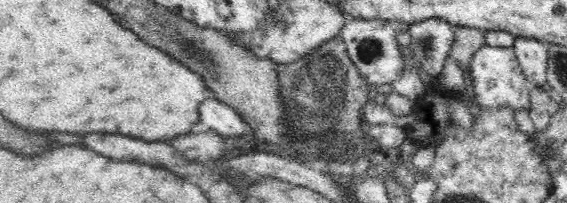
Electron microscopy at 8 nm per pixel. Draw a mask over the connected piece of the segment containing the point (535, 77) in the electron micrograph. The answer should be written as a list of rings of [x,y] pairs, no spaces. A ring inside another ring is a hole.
[[[516,36],[513,43],[515,56],[525,77],[533,86],[540,87],[547,80],[547,63],[551,57],[546,45],[533,38]]]

